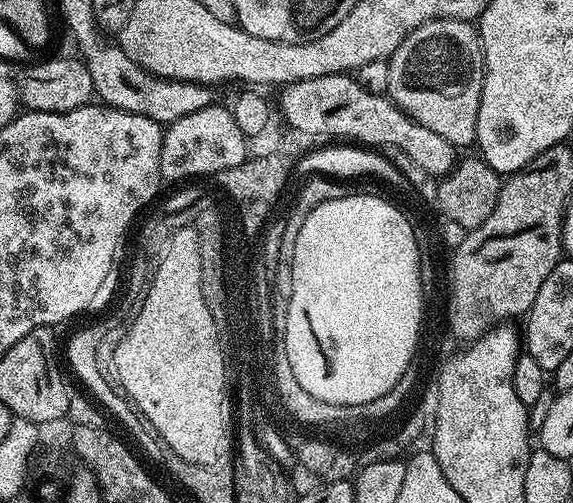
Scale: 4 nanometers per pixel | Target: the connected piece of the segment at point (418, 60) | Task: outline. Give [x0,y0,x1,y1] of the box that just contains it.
[387,18,484,148]

